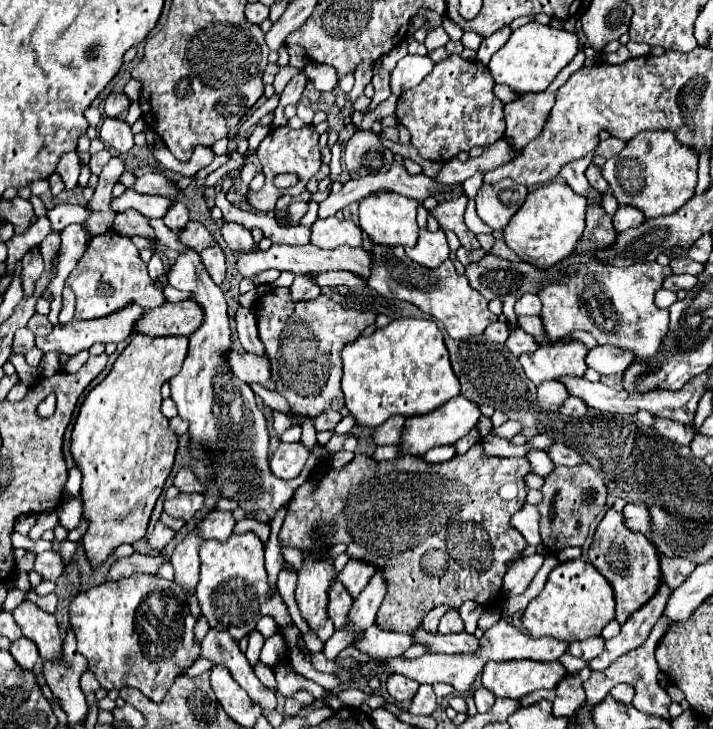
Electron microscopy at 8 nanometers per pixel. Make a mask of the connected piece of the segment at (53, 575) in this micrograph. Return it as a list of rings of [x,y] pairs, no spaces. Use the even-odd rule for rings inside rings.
[[[45,551],[39,553],[35,559],[35,571],[45,579],[45,581],[55,581],[61,573],[63,573],[63,561],[57,553],[53,551]]]

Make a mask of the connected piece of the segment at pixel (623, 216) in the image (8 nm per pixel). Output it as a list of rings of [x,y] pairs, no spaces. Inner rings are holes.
[[[619,205],[613,215],[613,227],[621,233],[631,227],[639,227],[645,221],[645,215],[633,205]]]

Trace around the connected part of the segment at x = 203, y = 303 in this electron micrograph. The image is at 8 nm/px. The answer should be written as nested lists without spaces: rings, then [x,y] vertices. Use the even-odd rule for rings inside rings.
[[[195,251],[179,255],[169,271],[169,285],[181,291],[189,291],[191,299],[203,309],[205,315],[203,325],[189,335],[189,351],[181,373],[169,381],[171,399],[177,403],[179,415],[189,421],[193,455],[203,457],[205,447],[209,447],[215,455],[215,483],[221,489],[223,497],[239,501],[241,509],[245,511],[265,511],[269,517],[273,517],[277,509],[281,509],[283,503],[293,497],[295,489],[309,479],[309,473],[327,459],[329,451],[327,447],[315,447],[313,455],[309,455],[309,461],[297,479],[283,481],[271,473],[267,461],[269,433],[265,427],[265,417],[255,405],[253,389],[247,383],[235,379],[229,363],[225,361],[225,353],[231,351],[233,341],[223,291],[211,281],[199,253]]]

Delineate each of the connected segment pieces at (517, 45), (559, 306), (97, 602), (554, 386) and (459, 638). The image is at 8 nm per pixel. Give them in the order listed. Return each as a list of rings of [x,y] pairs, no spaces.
[[[527,23],[513,31],[511,39],[491,57],[489,71],[495,79],[495,83],[509,85],[515,93],[541,93],[545,91],[551,81],[559,75],[563,67],[569,65],[569,61],[579,51],[577,37],[565,29],[553,29],[549,25],[539,23]]]
[[[573,251],[557,263],[565,275],[561,281],[541,287],[541,323],[547,343],[557,343],[573,331],[589,331],[599,345],[617,345],[635,351],[637,359],[659,351],[661,339],[669,329],[669,313],[655,307],[653,297],[673,271],[659,263],[635,263],[627,269],[605,265],[593,255],[581,255],[573,265]]]
[[[135,573],[133,577],[125,577],[125,579],[121,579],[121,581],[107,581],[107,583],[101,583],[101,585],[97,585],[97,587],[89,589],[89,591],[79,593],[79,595],[71,601],[71,605],[69,605],[69,625],[71,625],[71,629],[75,631],[75,637],[77,637],[77,651],[87,657],[89,669],[97,675],[97,679],[99,679],[99,683],[101,683],[103,689],[135,687],[135,689],[139,689],[147,699],[151,699],[153,703],[161,703],[163,697],[165,697],[165,693],[167,693],[169,687],[173,685],[175,677],[177,677],[177,675],[183,675],[183,673],[199,659],[199,645],[201,645],[201,643],[195,639],[195,633],[193,633],[193,615],[191,615],[191,611],[189,611],[189,603],[187,603],[185,593],[183,593],[183,589],[181,589],[179,585],[175,585],[175,583],[167,581],[167,579],[161,579],[161,577],[157,577],[157,575]]]
[[[543,381],[543,383],[537,387],[535,403],[537,403],[543,411],[557,411],[567,397],[569,397],[569,393],[567,393],[567,389],[565,389],[559,381]]]
[[[423,627],[415,629],[411,633],[413,643],[425,645],[429,653],[473,653],[479,645],[479,639],[469,633],[457,633],[457,635],[439,635],[439,633],[429,633]]]

